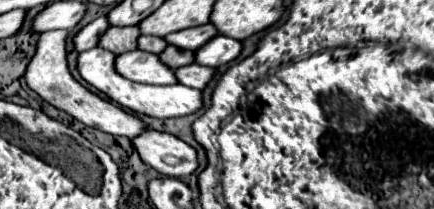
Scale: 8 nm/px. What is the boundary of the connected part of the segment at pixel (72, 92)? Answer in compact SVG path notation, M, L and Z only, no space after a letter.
M54 30L54 32L44 32L38 40L38 50L26 70L26 82L28 86L40 96L44 98L48 104L64 110L66 114L70 114L74 120L82 122L88 128L98 128L106 134L112 136L126 136L126 138L136 138L144 132L150 130L148 124L144 124L140 118L136 118L134 114L122 110L120 106L96 96L94 92L90 92L88 88L84 88L82 84L78 84L74 80L74 76L68 70L68 60L66 60L66 42L68 42L68 32L66 30Z

